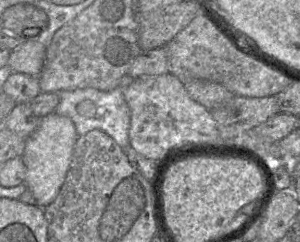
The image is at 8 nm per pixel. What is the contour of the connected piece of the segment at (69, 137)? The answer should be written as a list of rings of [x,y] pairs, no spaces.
[[[56,112],[43,117],[36,130],[26,138],[21,156],[26,167],[24,183],[32,192],[39,207],[44,209],[57,197],[69,169],[77,139],[78,135],[73,121]]]

